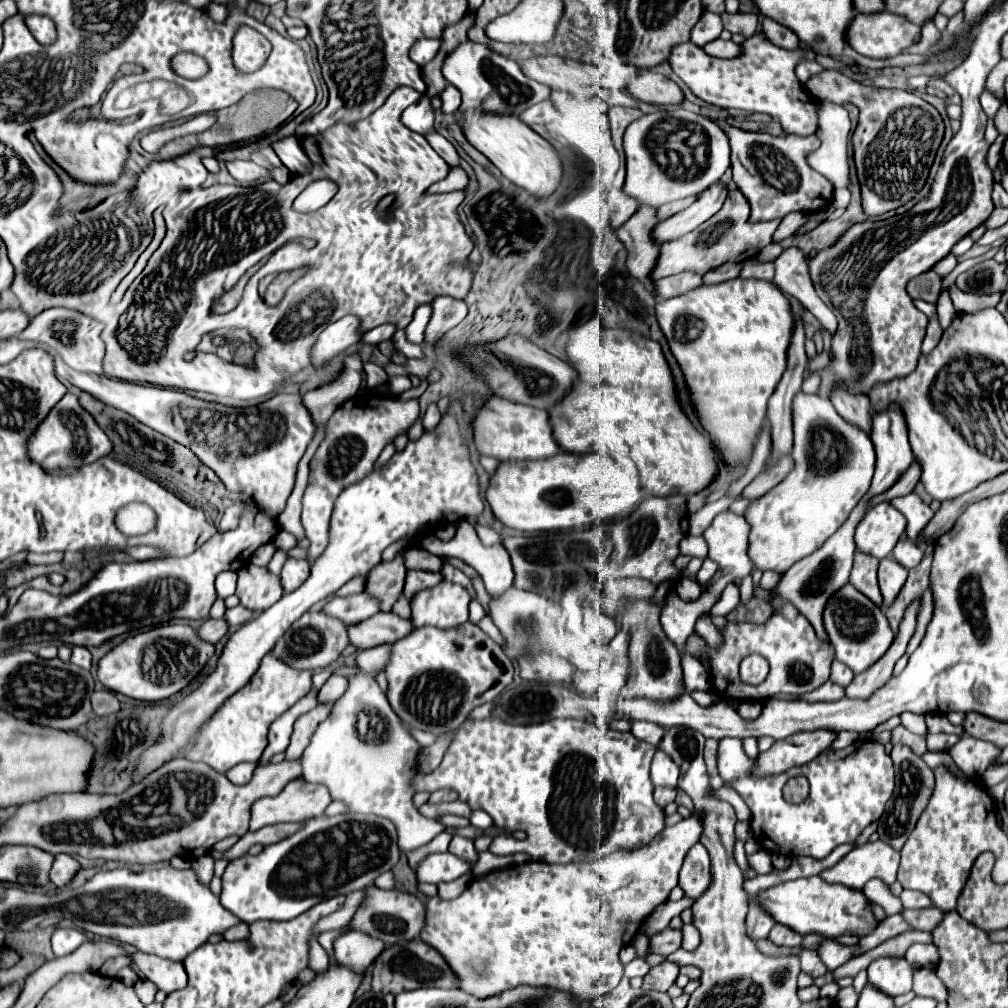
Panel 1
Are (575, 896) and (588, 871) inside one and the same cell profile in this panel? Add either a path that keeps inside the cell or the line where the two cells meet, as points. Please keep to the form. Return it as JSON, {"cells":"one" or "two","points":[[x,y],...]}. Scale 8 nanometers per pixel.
{"cells":"one","points":[[579,883]]}

